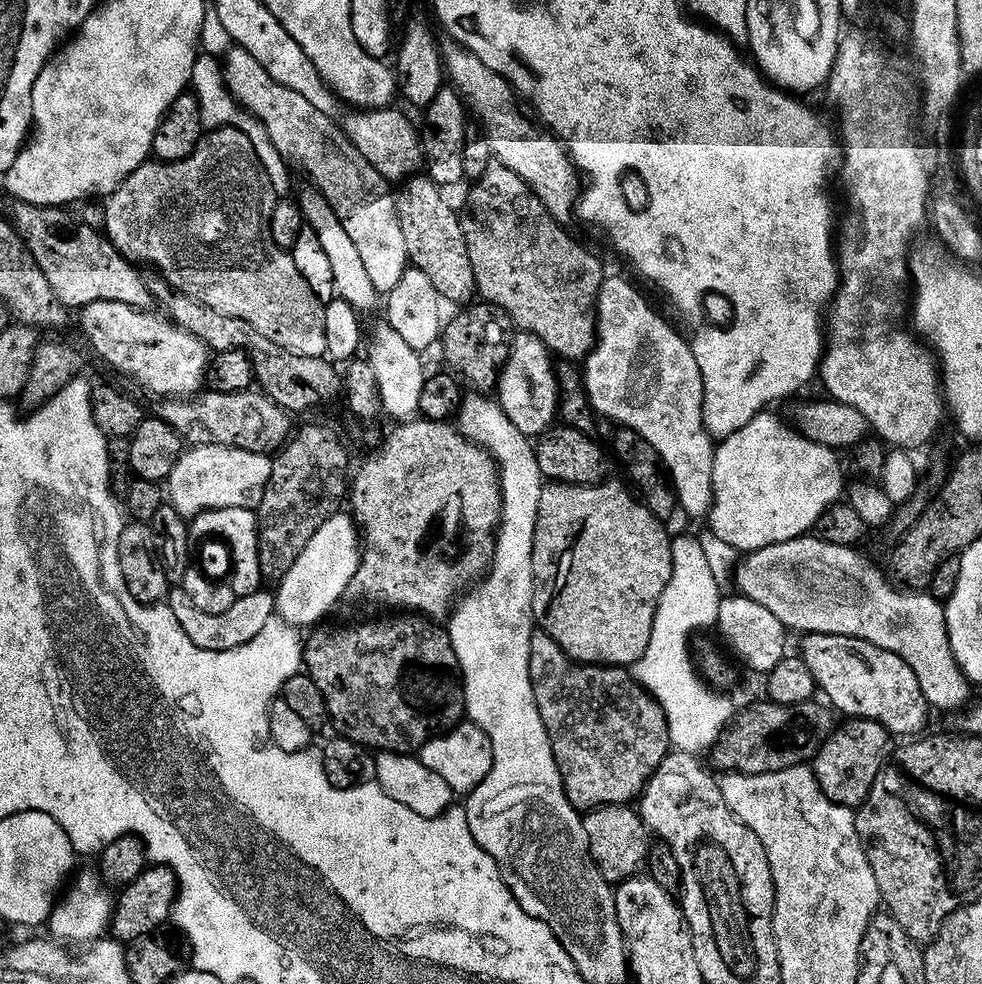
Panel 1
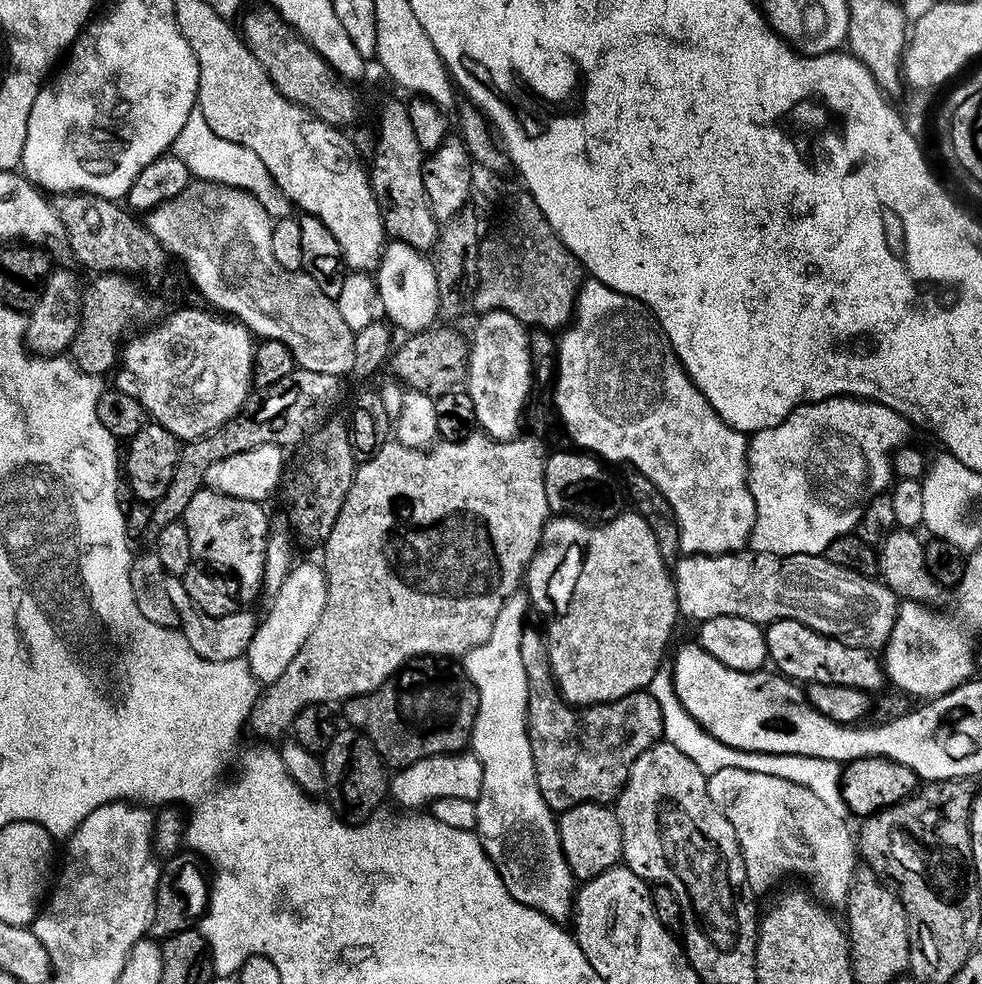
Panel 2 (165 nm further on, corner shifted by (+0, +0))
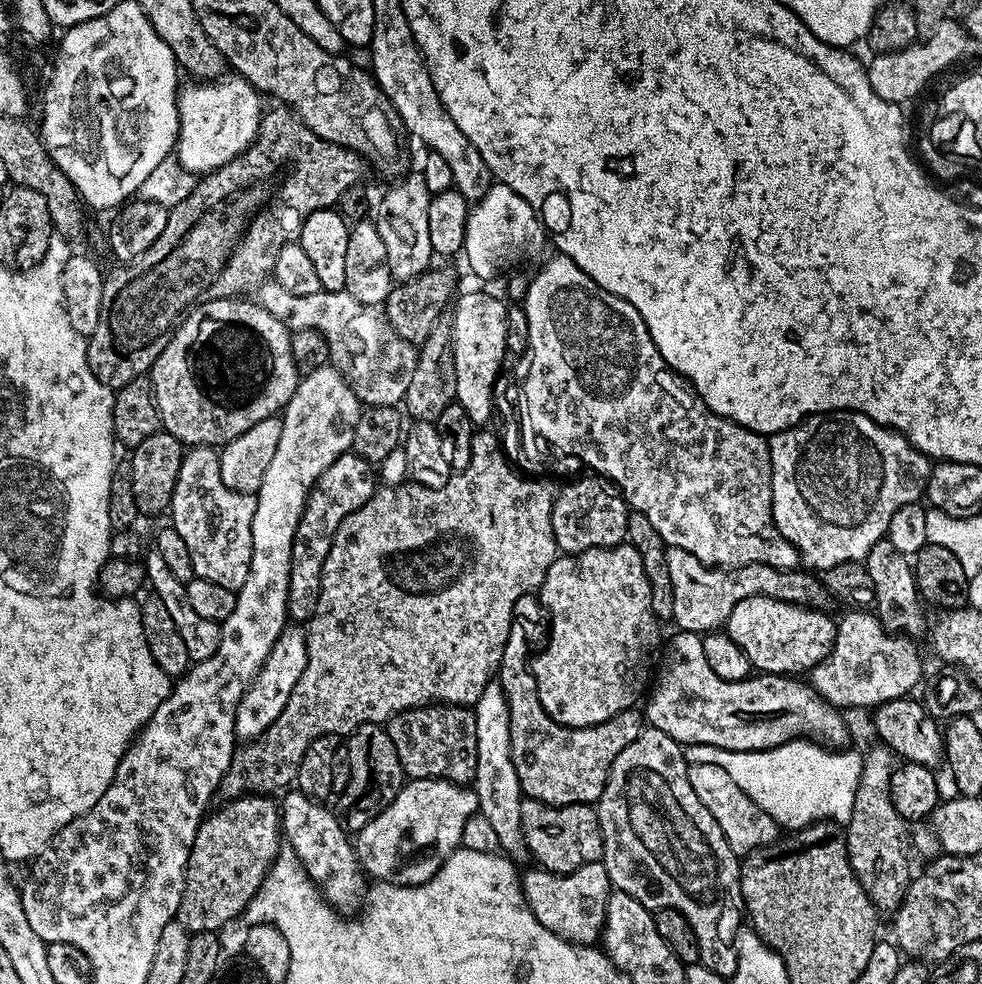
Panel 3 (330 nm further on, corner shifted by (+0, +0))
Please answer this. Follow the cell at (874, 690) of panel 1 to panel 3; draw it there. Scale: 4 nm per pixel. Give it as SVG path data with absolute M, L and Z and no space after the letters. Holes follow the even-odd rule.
M755 596L738 602L738 606L730 610L726 633L745 652L757 673L770 676L808 674L830 655L836 641L837 621L831 620L828 614L802 604Z

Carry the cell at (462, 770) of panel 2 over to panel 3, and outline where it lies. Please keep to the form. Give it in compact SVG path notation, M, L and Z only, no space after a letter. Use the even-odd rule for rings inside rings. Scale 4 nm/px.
M408 780L398 790L394 802L386 806L364 828L354 836L356 858L365 873L376 882L405 884L411 888L415 884L425 884L444 864L444 859L461 847L462 826L480 810L480 800L471 787L452 784L449 780Z

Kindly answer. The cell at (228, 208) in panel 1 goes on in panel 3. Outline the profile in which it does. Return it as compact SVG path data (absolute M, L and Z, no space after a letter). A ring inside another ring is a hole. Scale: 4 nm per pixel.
M275 282L261 283L254 292L254 300L270 314L274 314L288 327L289 330L314 330L326 340L329 347L328 359L330 364L337 369L348 381L354 394L360 399L364 406L396 406L401 403L406 394L406 386L410 386L410 378L414 378L416 369L416 357L418 355L417 345L402 338L390 326L390 322L384 317L379 307L358 302L349 292L326 292L318 294L290 294Z

